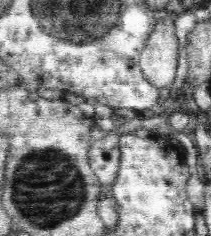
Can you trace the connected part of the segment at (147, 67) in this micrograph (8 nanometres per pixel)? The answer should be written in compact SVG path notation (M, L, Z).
M173 19L158 21L140 56L143 75L158 88L167 88L175 79L179 58L175 31Z

